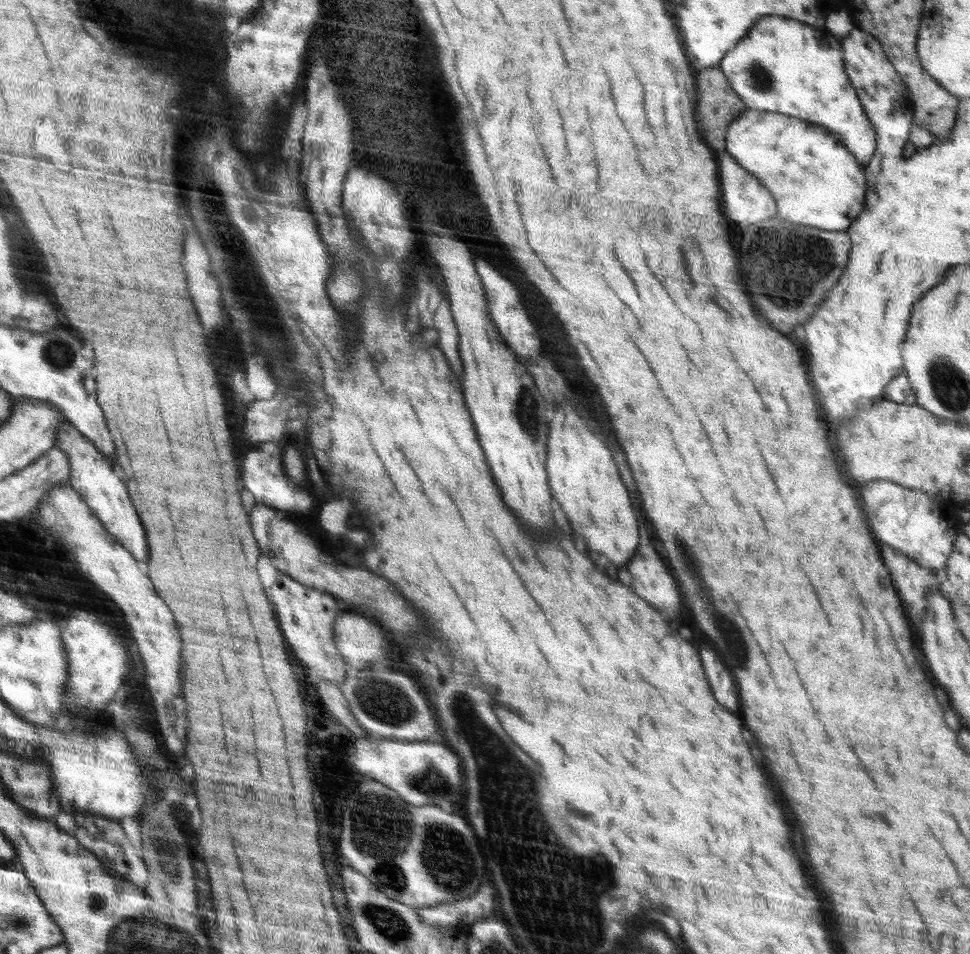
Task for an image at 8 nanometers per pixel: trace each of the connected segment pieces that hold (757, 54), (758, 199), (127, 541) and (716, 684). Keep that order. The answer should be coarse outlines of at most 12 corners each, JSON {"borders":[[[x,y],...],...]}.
{"borders":[[[764,15],[718,64],[747,109],[877,136],[841,41]],[[726,154],[717,160],[723,213],[756,224],[774,217],[772,193]],[[68,420],[56,446],[70,485],[136,560],[149,557],[134,503],[95,443]],[[708,644],[700,658],[714,698],[730,712],[740,710],[738,688],[722,658]]]}

